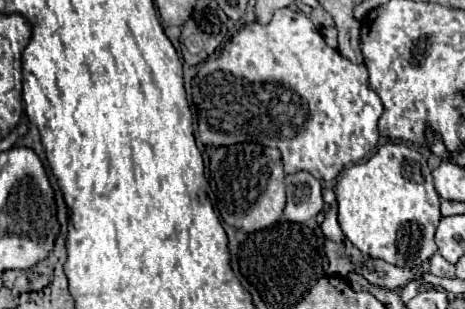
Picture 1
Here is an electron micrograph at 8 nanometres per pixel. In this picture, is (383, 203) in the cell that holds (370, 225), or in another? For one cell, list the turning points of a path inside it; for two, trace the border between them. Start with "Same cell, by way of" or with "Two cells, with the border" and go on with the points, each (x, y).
Same cell, by way of (376, 209)

